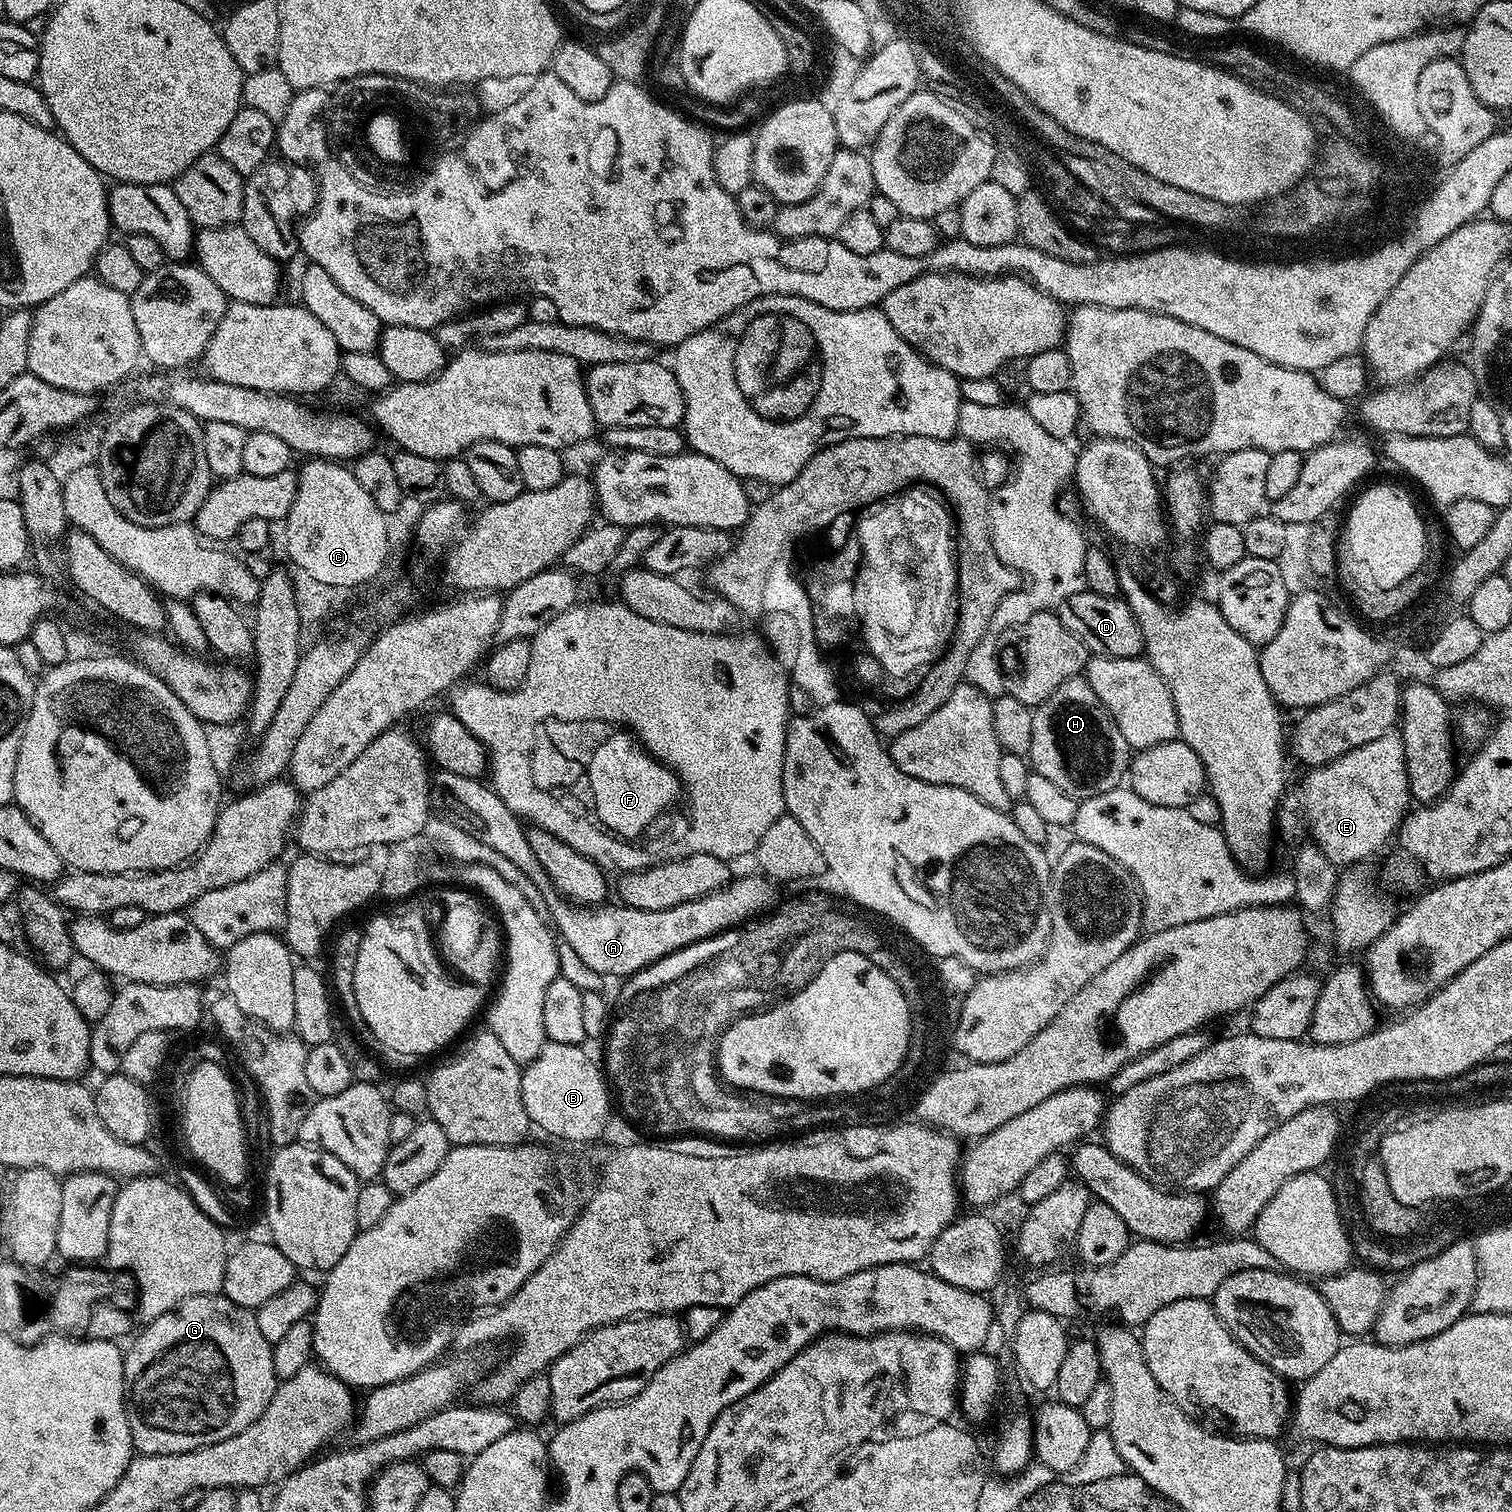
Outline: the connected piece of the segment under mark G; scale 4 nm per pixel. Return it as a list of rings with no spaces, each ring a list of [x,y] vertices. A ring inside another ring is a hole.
[[[223,1294],[214,1296],[191,1296],[186,1298],[174,1310],[162,1314],[158,1318],[147,1321],[144,1329],[136,1336],[136,1341],[124,1352],[124,1405],[128,1411],[128,1425],[132,1435],[133,1449],[139,1455],[150,1454],[182,1454],[186,1450],[198,1450],[207,1444],[222,1442],[253,1424],[270,1406],[270,1398],[274,1398],[274,1390],[278,1383],[274,1374],[274,1358],[272,1357],[272,1345],[262,1338],[262,1330],[258,1330],[255,1311],[251,1308],[243,1308]]]

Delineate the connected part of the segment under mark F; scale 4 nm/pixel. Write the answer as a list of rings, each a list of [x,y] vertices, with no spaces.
[[[623,730],[615,739],[608,739],[608,744],[596,752],[596,761],[592,764],[592,788],[596,788],[596,800],[600,800],[600,816],[616,828],[616,832],[640,832],[660,808],[675,809],[675,804],[682,800],[682,781],[672,769],[661,764],[647,752],[643,744],[632,735],[631,731]]]

